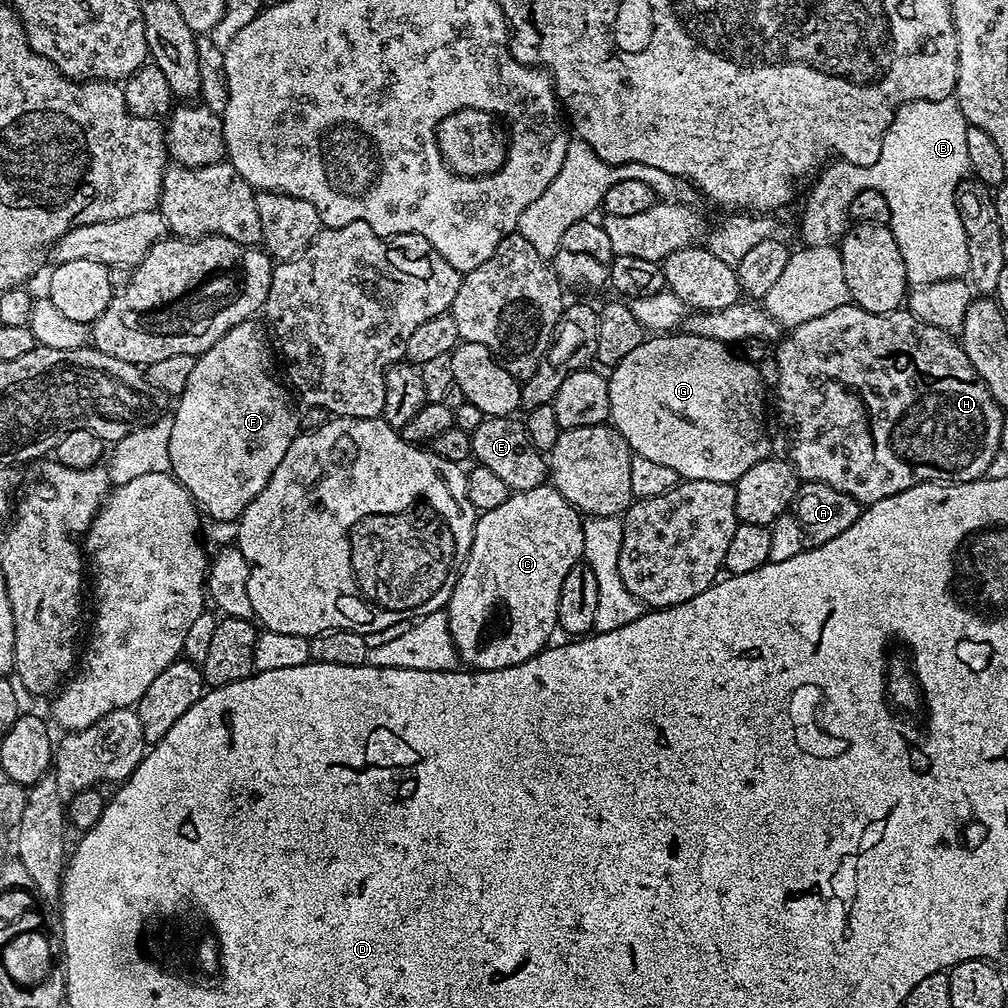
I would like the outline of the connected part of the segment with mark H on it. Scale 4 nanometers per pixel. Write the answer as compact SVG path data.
M849 302L838 306L838 310L830 310L830 314L818 314L818 318L802 322L791 329L775 348L776 412L780 415L780 424L784 427L785 434L788 435L786 459L801 481L813 480L826 486L834 486L834 490L842 490L842 494L850 494L850 498L854 498L861 506L867 506L920 484L979 480L986 476L990 462L1000 451L1004 410L997 406L984 380L970 366L959 339L951 332L943 332L938 326L922 322L907 310L874 314Z

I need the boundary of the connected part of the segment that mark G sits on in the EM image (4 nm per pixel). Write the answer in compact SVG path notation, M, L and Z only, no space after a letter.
M656 334L651 338L645 339L643 344L638 346L638 350L630 350L630 354L626 354L626 358L622 358L622 362L615 365L611 369L612 376L608 380L608 389L610 390L610 420L622 434L622 438L626 438L626 442L632 448L633 453L642 458L651 458L653 462L659 462L662 466L670 466L670 470L674 470L684 480L705 480L706 482L726 482L727 484L735 485L738 478L742 478L742 474L746 474L746 470L750 470L750 466L754 466L759 460L769 459L770 452L768 452L768 440L764 437L764 384L760 381L760 372L755 363L751 360L745 360L743 355L737 354L736 356L731 347L726 344L720 344L716 340L710 338L702 338L701 336L694 336L691 334Z

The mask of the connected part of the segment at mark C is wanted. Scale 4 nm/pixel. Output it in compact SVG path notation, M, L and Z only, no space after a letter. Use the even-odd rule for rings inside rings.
M545 482L534 490L512 492L502 505L476 518L474 538L464 569L448 599L448 629L461 665L478 672L518 666L536 656L553 639L558 625L558 594L562 582L584 554L584 520L557 488Z

